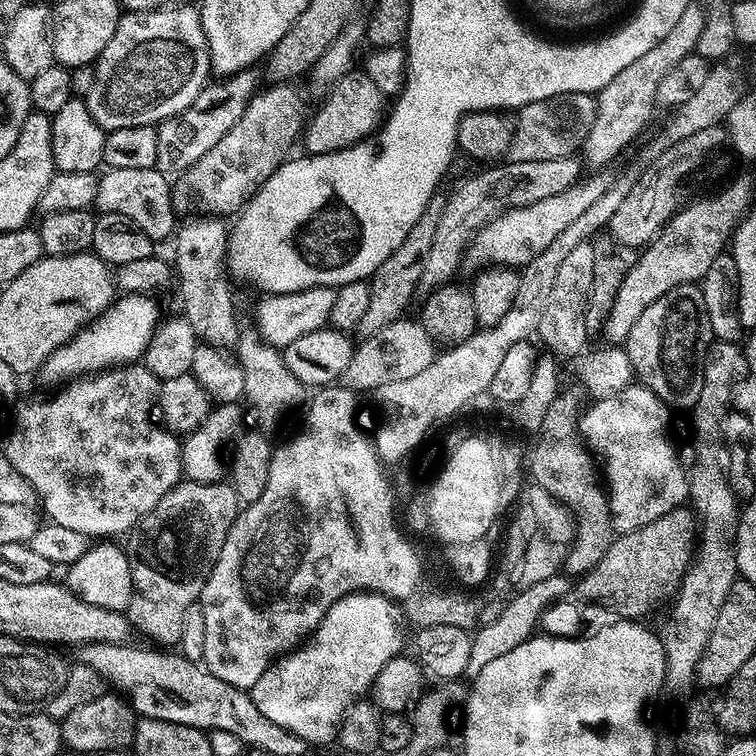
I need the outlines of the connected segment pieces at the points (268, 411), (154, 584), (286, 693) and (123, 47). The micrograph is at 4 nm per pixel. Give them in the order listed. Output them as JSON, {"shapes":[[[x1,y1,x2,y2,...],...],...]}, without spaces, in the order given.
{"shapes":[[[248,330,241,335,234,349,235,359,244,372,244,398,246,416,253,420,255,427,269,430,275,424,280,424,296,407,306,400,306,385,298,382,290,370,286,370,281,349,272,348,265,340,261,340,255,331]],[[184,478,160,499,154,510,150,510,140,519,140,523,127,537,128,544,126,543,132,562,133,590,126,615,129,625,135,631,137,628,142,635,157,640,152,642,160,646,179,645,182,638,182,622,189,608,199,601,208,575,222,554,222,542,226,542,226,534,241,511,240,499,231,483,207,484]],[[354,592,334,602,334,606,330,606,307,641,291,652,284,653,268,667,262,678,258,678,258,682,254,682,250,689,254,706,258,706,258,710,270,718,270,722,278,722,278,726,298,734,298,738,309,745,328,744,331,740,333,743,337,739,346,710,371,689,378,670,382,670,382,666,397,655,396,643,400,640,400,628,396,625,392,608,393,601,374,592]],[[180,4,177,8,175,6,156,8,152,12,124,12,118,22,118,30,114,30,114,38,110,38,110,42,106,42,106,50,102,50,102,54,96,59,94,71,93,85,90,86,86,103,90,110,90,118,94,118,94,122,98,122,98,126,104,129,105,133,122,130,126,126,146,126,147,124,155,126,160,121,186,110,196,101,196,95,204,89,205,84,209,83,210,80,208,46,206,34,203,33,200,21,199,7,192,5,191,8,188,4]]]}

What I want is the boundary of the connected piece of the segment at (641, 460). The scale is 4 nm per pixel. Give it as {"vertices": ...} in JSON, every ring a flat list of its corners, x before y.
{"vertices":[[631,382,616,394,601,400,593,399,590,404,592,405,578,416,580,436,602,461,613,529,620,534,638,530,642,526,650,526,654,518,662,518,662,514,670,514,670,510,681,507,688,500,688,468,680,461,680,456,668,437,668,405,663,404,645,384,639,382]]}

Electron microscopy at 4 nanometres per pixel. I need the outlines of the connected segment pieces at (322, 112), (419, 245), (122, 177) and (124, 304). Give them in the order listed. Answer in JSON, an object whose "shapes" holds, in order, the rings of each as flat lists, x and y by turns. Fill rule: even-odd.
{"shapes":[[[353,70,327,89,324,101,316,113,311,113,302,132,302,148,305,153,317,156,330,154,352,144,368,139,381,127,386,116,386,98,378,86,360,70],[385,104,385,108,384,108]],[[437,194,432,197,422,218,418,218,418,222,414,222,414,226,410,230,410,234,406,234,406,238,402,238,402,246,398,246,398,250,394,250,394,254,390,254,390,258,386,258,386,262,382,262,382,266,378,266,376,273,368,280,370,308,366,310,366,314,362,314,362,320,358,322,355,329,361,337,376,334,383,327,390,326,407,313,404,311,407,310,412,295,417,295,420,286,426,254,430,250,430,246,434,244,434,230,438,226,438,218,444,209,444,201,443,195]],[[155,167,146,170,108,168,99,173,96,181,95,211,126,214,151,240,160,242,168,235,171,237,178,224,178,214,172,206,173,185,170,180,168,184,168,180,169,177]],[[124,294,113,299,100,316,84,325,67,344,61,345,46,358,39,370,38,379,44,384,63,385,89,374,99,374,110,368,139,361,158,324,156,308,148,298,144,294]]]}

